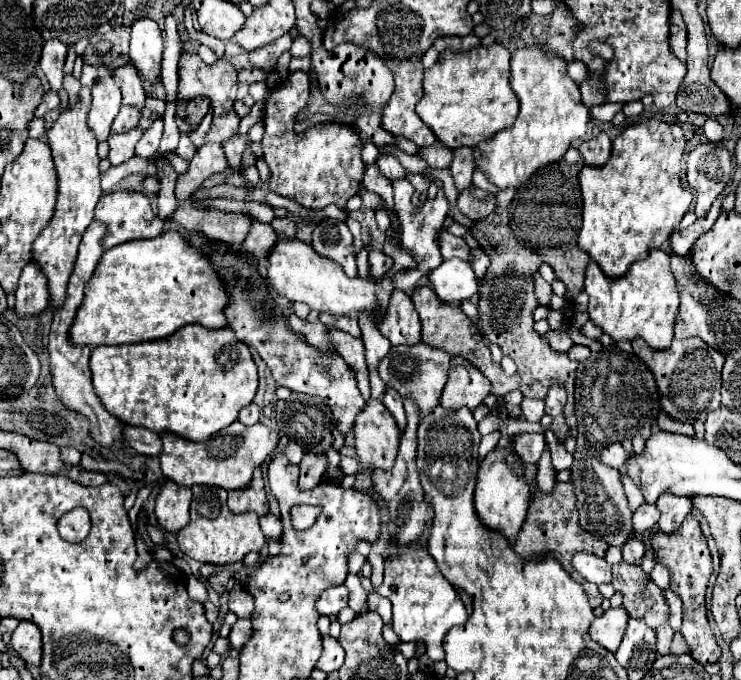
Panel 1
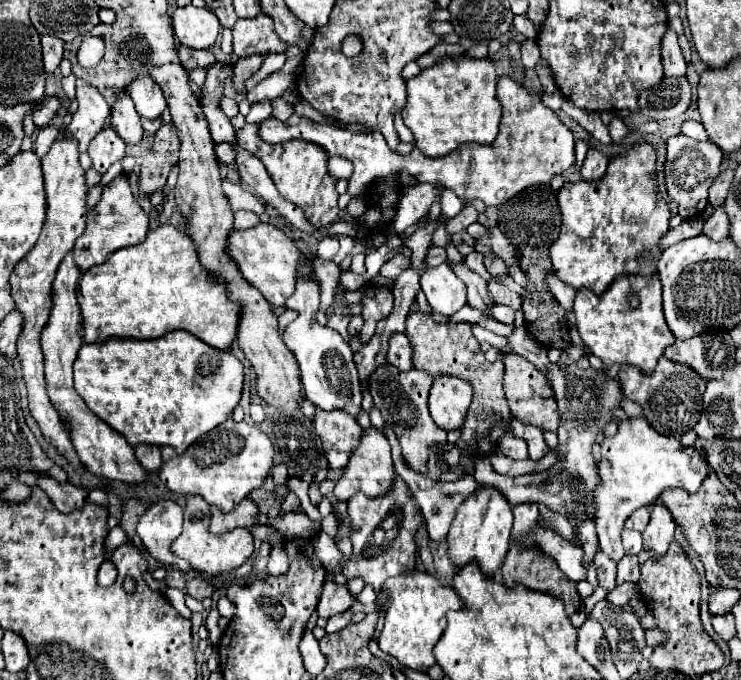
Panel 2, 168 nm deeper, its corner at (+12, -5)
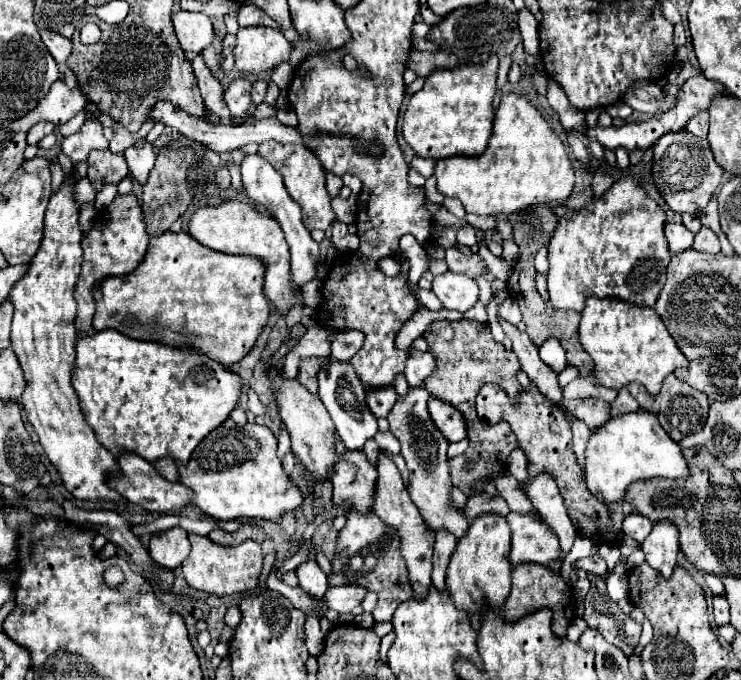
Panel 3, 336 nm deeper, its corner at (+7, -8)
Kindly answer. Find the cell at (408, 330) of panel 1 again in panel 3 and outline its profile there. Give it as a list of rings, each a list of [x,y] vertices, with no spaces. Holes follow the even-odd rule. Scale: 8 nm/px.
[[[411,349],[411,357],[405,365],[405,377],[409,381],[409,387],[421,387],[423,381],[435,371],[435,359],[431,353],[421,353],[417,349]]]

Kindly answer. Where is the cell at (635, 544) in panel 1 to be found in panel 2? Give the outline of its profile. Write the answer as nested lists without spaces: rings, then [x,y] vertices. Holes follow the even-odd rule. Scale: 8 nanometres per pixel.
[[[628,418],[620,422],[614,438],[604,438],[598,472],[602,478],[602,484],[594,492],[598,542],[600,550],[618,562],[626,554],[620,540],[624,520],[634,510],[654,504],[668,488],[682,488],[690,494],[696,492],[708,478],[710,468],[696,448],[684,448],[676,438],[654,432],[644,418]]]

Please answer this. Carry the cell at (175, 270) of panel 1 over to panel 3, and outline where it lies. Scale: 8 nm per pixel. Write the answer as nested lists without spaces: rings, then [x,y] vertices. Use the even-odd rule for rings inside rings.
[[[165,231],[159,237],[151,237],[147,255],[133,273],[103,279],[95,299],[97,311],[93,317],[93,327],[97,331],[117,329],[131,339],[153,341],[169,347],[193,347],[229,369],[253,349],[257,337],[269,321],[271,303],[263,293],[263,277],[265,263],[253,257],[213,251],[197,243],[187,231]]]

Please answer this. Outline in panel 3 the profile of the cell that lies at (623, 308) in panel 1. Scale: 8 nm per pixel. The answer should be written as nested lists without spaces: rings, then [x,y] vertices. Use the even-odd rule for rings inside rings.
[[[589,297],[585,303],[585,309],[581,313],[581,325],[579,325],[579,341],[585,347],[585,351],[591,355],[595,363],[595,381],[597,385],[603,385],[607,389],[623,389],[629,383],[641,383],[649,395],[657,395],[661,389],[663,379],[673,373],[679,367],[689,367],[689,361],[685,355],[681,355],[679,347],[671,339],[669,331],[665,329],[663,321],[651,307],[631,307],[625,301],[619,299],[597,299]]]

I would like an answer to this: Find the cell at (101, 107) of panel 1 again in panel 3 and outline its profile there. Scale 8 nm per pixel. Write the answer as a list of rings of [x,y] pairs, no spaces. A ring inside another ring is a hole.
[[[89,103],[87,105],[87,121],[83,125],[83,129],[71,137],[65,137],[61,141],[61,151],[73,161],[73,163],[79,163],[79,161],[85,161],[87,155],[93,151],[93,149],[107,149],[109,147],[109,141],[105,139],[103,135],[103,127],[97,119],[93,119],[91,115],[99,115],[99,109]]]

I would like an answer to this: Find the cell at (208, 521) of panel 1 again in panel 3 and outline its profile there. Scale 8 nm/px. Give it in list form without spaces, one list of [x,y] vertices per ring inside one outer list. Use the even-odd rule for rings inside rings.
[[[189,535],[189,541],[193,545],[191,555],[183,561],[183,575],[189,587],[197,591],[205,591],[209,595],[225,597],[225,595],[241,595],[255,591],[259,585],[259,575],[263,569],[263,555],[261,545],[255,541],[245,541],[237,547],[223,547],[213,541],[209,541],[203,535]]]

